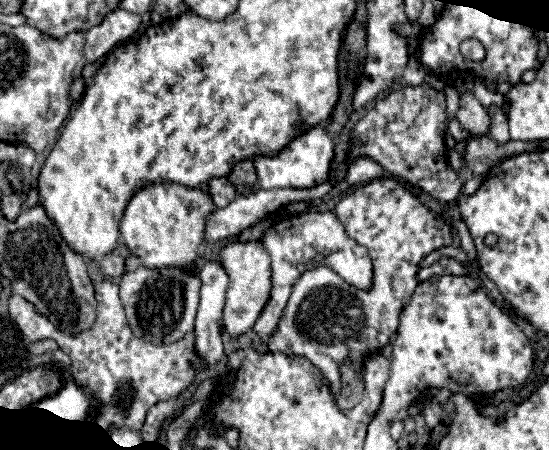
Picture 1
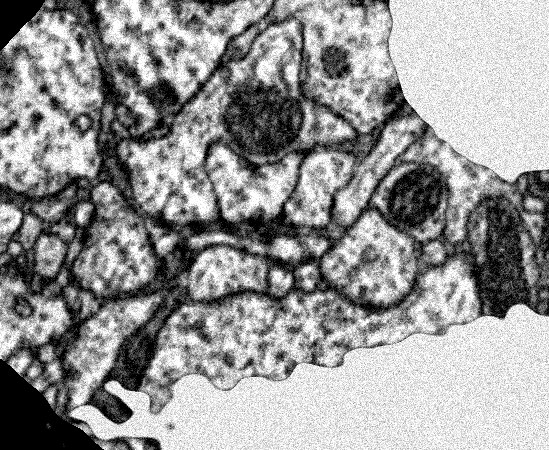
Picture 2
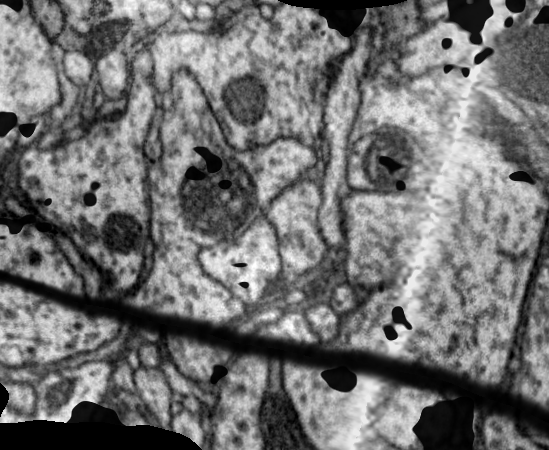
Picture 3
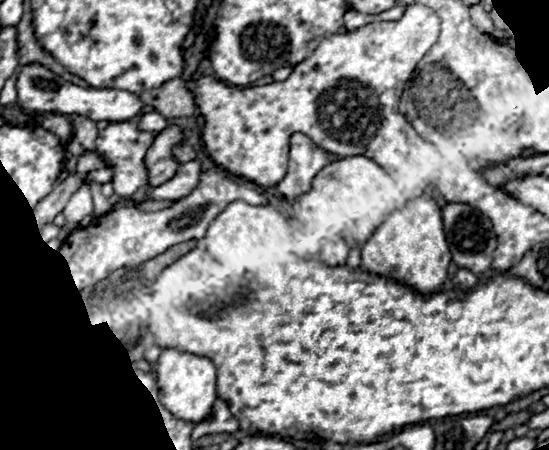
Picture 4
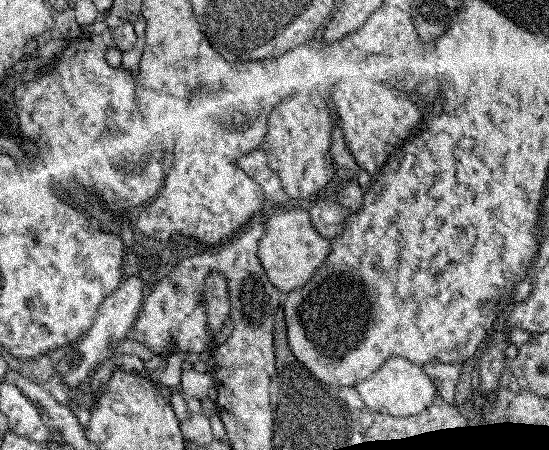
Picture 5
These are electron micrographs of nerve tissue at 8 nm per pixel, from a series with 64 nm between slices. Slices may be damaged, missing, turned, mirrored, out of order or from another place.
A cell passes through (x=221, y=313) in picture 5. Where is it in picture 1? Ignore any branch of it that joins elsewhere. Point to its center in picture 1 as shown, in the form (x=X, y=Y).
(x=364, y=167)

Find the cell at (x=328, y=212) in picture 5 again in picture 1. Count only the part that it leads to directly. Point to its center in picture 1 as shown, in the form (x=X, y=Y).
(x=243, y=173)

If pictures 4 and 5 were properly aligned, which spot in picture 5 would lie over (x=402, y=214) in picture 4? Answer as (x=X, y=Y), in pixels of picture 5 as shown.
(x=349, y=119)

